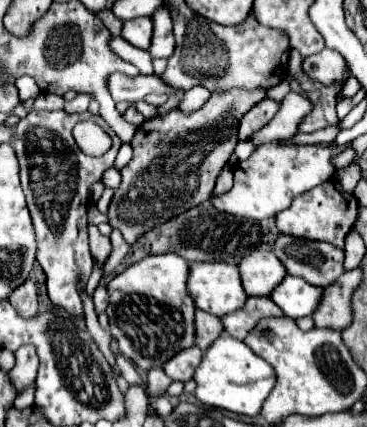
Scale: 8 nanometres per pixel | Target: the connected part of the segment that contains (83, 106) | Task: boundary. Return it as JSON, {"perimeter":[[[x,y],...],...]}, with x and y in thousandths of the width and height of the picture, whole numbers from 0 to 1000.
{"perimeter":[[[221,218],[221,222],[210,222],[199,237],[177,241],[177,255],[183,255],[183,260],[193,260],[193,265],[210,265],[210,260],[237,260],[237,251],[243,251],[248,232],[253,232],[248,222]]]}

